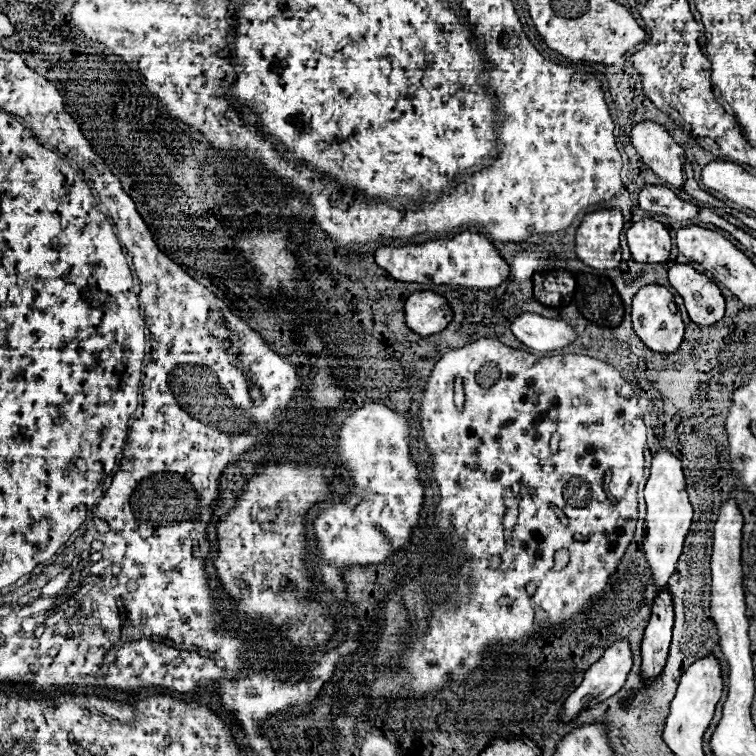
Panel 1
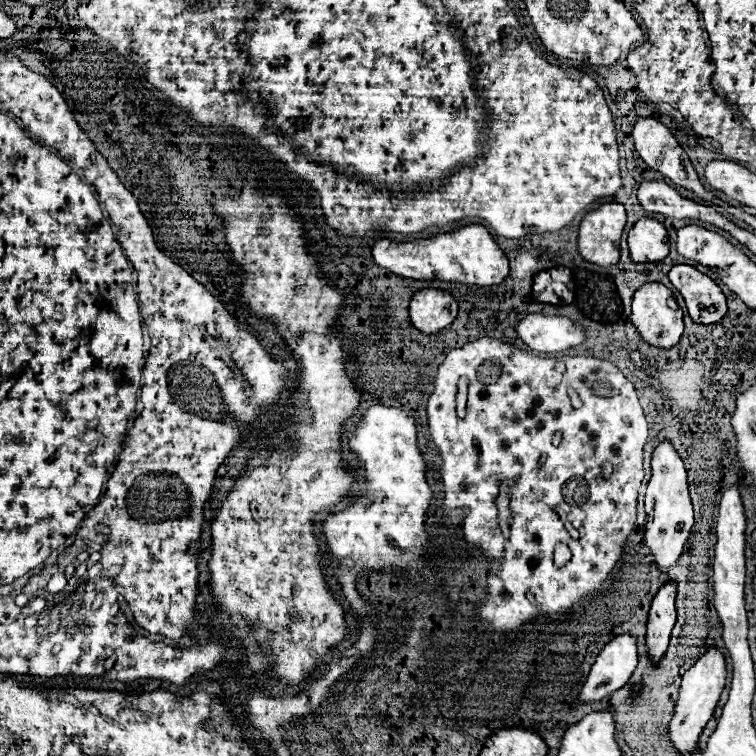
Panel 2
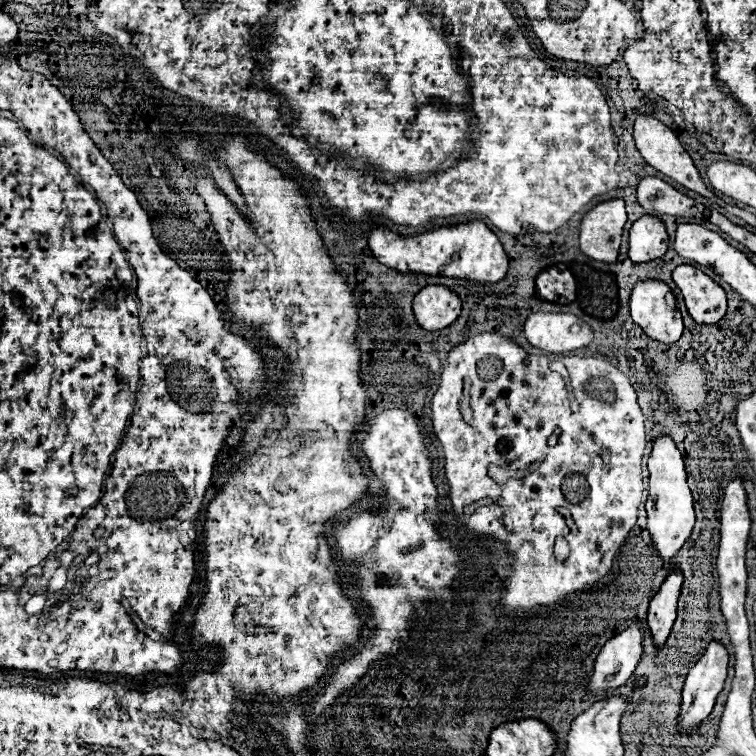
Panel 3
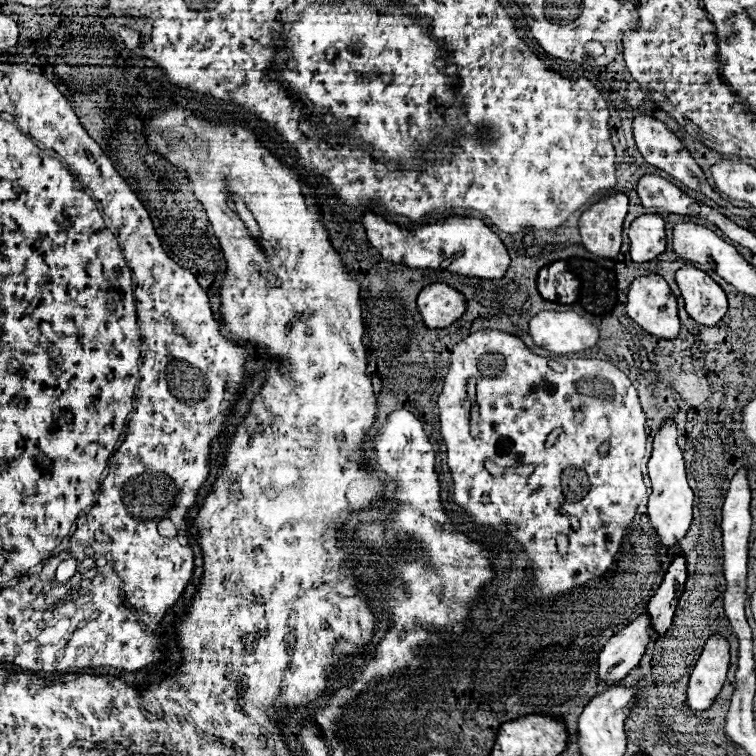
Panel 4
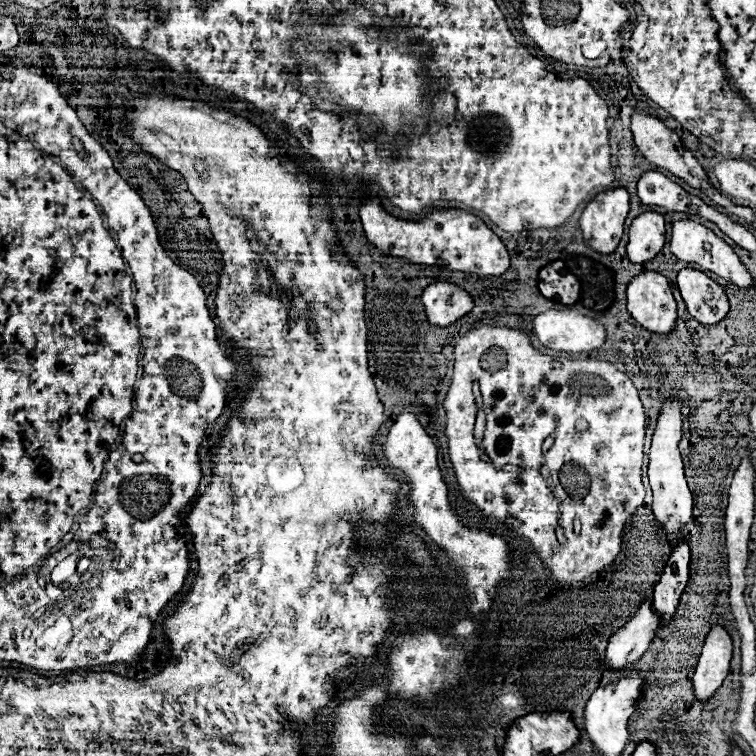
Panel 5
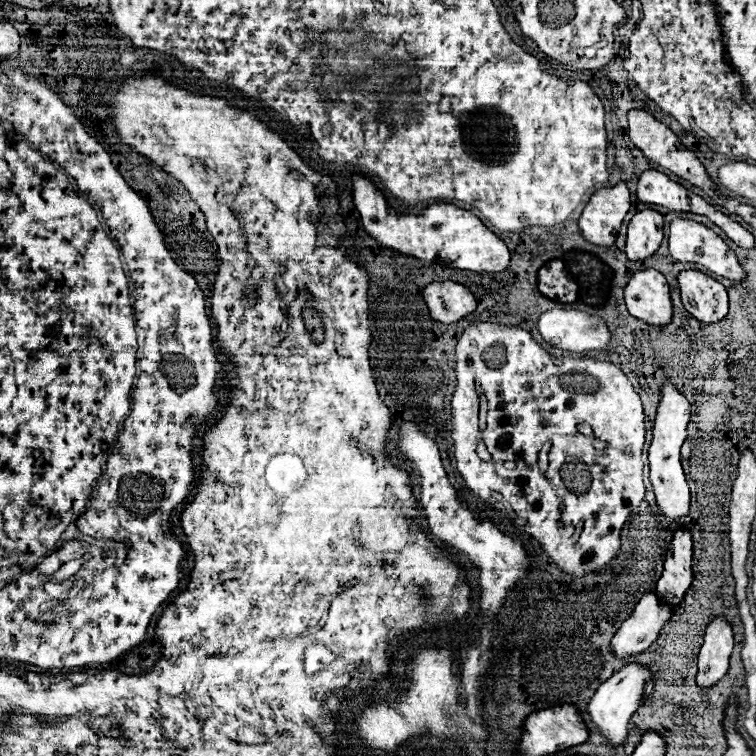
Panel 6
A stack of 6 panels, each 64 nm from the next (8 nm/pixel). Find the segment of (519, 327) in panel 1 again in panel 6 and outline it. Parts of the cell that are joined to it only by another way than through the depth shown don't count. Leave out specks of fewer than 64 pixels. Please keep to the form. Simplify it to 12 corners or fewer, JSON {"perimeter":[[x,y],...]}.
{"perimeter":[[580,310],[538,318],[544,342],[570,352],[602,350],[606,322]]}

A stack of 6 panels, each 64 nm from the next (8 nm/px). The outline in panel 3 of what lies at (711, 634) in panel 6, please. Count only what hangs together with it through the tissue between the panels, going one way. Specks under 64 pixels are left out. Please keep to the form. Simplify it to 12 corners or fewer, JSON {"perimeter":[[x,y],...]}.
{"perimeter":[[710,642],[688,670],[678,732],[700,728],[724,688],[728,652]]}

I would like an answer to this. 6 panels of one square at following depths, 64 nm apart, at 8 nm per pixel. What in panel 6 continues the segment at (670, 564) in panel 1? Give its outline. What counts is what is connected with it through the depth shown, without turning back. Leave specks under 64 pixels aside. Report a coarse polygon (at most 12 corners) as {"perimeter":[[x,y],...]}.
{"perimeter":[[662,386],[650,482],[662,516],[680,522],[690,490],[680,464],[690,402]]}

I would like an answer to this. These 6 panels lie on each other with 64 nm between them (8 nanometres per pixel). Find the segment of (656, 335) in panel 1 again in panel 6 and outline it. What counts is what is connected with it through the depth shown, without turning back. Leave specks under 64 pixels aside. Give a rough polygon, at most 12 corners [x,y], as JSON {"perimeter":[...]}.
{"perimeter":[[638,270],[624,298],[628,312],[668,326],[672,300],[666,278]]}

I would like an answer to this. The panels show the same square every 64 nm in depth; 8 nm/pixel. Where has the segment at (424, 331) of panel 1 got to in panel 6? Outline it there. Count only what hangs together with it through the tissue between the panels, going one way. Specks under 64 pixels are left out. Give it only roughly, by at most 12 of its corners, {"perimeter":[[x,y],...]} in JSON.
{"perimeter":[[456,282],[422,292],[430,316],[452,324],[476,310],[476,298]]}

